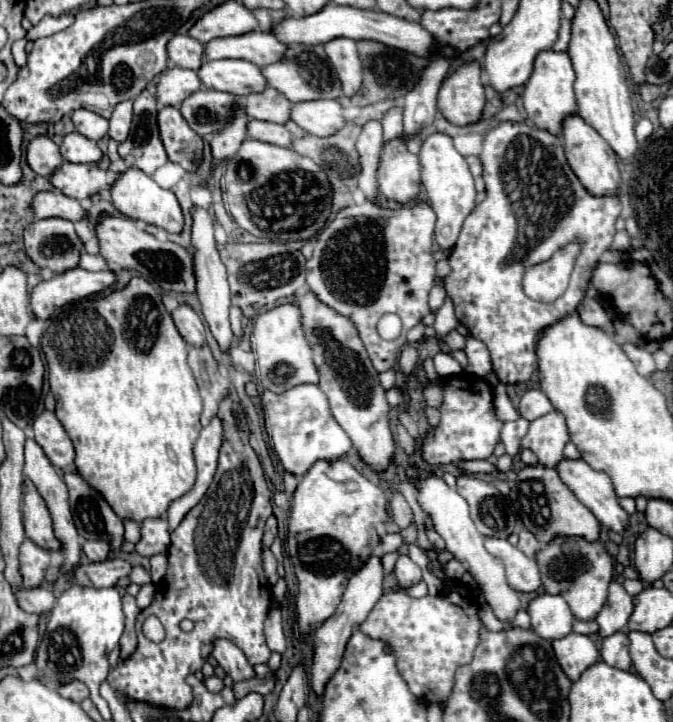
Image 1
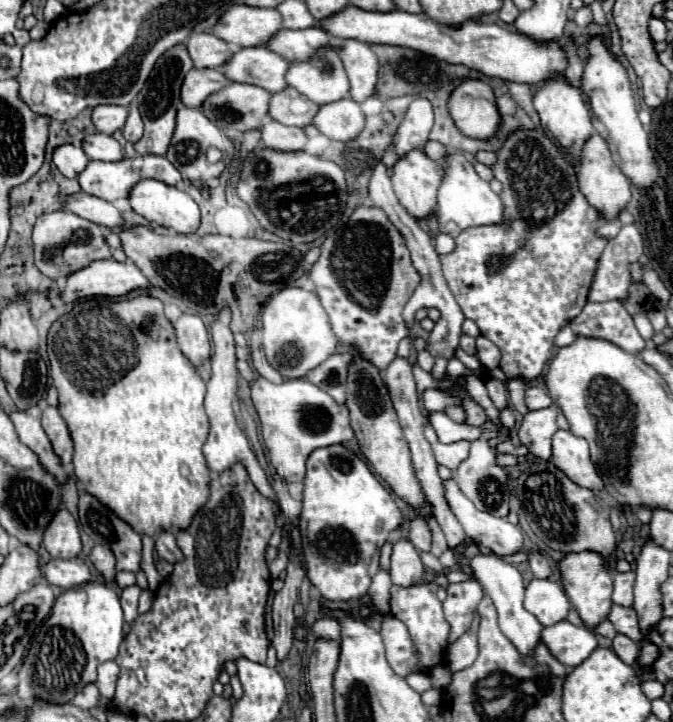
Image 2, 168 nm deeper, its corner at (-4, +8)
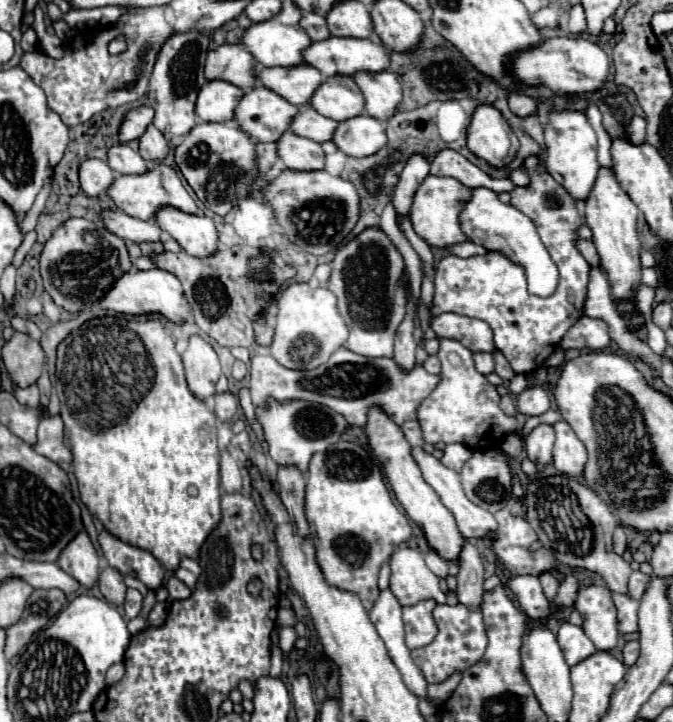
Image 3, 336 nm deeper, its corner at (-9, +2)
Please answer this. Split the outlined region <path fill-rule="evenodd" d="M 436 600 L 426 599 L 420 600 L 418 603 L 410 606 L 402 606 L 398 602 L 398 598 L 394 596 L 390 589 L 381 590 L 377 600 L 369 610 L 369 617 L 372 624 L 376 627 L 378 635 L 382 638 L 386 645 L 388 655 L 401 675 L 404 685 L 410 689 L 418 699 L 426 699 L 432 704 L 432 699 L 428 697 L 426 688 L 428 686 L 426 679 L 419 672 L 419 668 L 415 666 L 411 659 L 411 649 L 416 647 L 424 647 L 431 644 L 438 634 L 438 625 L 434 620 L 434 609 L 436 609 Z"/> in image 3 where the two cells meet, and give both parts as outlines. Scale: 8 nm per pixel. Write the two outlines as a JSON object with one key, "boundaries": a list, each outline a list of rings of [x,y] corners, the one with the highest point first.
{"boundaries":[[[[390,589],[381,590],[369,610],[370,621],[386,645],[388,655],[398,668],[404,685],[416,694],[418,699],[426,699],[432,704],[432,699],[426,693],[428,686],[426,679],[411,659],[411,649],[405,641],[402,607]]],[[[420,600],[418,603],[402,607],[405,641],[409,649],[431,644],[438,634],[438,625],[434,620],[436,600]]]]}

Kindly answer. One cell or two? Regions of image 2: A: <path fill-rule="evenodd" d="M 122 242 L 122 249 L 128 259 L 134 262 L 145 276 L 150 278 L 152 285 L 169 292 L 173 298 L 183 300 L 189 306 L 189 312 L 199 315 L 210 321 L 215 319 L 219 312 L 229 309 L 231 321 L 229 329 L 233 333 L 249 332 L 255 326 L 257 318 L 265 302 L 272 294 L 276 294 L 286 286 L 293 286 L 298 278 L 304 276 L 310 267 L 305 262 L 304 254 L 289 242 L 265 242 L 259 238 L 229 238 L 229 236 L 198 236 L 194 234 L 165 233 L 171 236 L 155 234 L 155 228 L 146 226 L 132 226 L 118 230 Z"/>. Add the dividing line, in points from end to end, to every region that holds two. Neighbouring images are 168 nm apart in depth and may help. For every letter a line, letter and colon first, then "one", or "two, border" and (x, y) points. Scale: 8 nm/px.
A: one

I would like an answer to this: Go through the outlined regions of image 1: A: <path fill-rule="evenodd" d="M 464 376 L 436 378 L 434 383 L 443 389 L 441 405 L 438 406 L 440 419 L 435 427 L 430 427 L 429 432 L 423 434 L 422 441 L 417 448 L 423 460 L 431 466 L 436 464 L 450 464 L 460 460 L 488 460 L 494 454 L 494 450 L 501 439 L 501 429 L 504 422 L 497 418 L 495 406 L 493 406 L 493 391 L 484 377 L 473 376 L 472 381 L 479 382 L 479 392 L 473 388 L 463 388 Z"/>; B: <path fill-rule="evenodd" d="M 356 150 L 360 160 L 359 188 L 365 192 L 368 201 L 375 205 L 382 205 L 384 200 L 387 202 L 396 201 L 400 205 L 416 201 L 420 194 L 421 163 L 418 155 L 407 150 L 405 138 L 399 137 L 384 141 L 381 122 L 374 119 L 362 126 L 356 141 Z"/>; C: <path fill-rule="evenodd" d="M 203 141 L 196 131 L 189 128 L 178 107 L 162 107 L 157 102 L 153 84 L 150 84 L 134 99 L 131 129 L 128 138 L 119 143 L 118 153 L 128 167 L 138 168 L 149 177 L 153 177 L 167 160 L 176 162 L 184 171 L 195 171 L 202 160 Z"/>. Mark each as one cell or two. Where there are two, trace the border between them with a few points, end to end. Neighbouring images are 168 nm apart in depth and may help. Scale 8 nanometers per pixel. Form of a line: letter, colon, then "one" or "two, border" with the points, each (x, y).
A: one
B: two, border (384, 141), (381, 144), (379, 161), (375, 170), (377, 192), (383, 200)
C: two, border (161, 106), (156, 111), (155, 120), (160, 141), (168, 159)

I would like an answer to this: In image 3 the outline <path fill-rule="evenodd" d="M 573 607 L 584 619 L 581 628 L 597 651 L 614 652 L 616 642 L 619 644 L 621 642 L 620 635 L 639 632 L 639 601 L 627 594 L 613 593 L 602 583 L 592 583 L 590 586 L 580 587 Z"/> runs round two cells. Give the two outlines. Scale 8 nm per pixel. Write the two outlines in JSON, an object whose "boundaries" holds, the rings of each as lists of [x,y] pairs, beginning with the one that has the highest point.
{"boundaries":[[[[592,583],[578,589],[573,604],[584,619],[581,628],[597,651],[614,652],[616,642],[621,642],[617,630],[617,609],[612,593],[602,583]]],[[[612,593],[617,609],[617,630],[620,635],[639,632],[639,601],[630,595]]]]}

